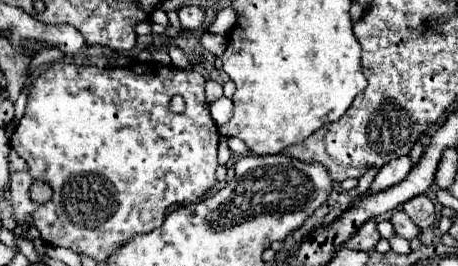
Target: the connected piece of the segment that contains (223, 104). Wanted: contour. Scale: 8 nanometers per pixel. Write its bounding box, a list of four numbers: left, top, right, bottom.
[209,97,233,127]

